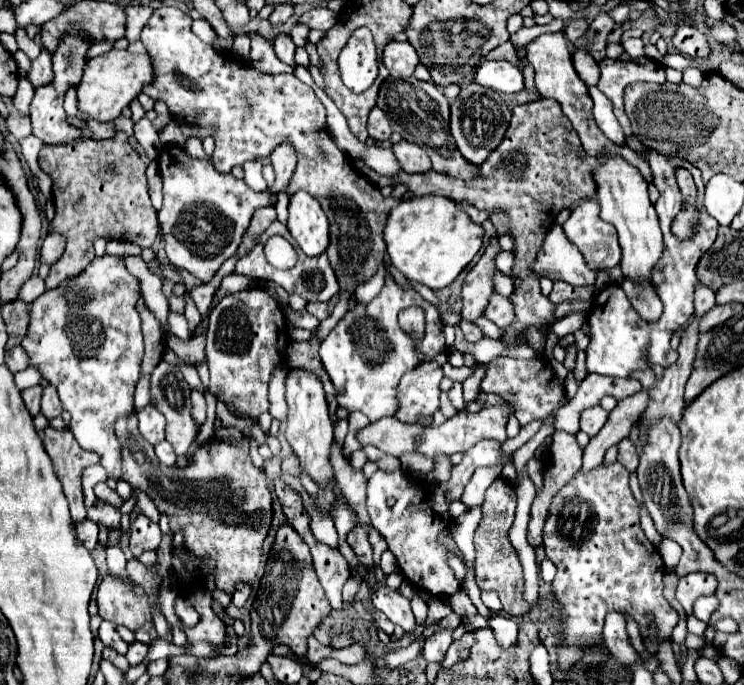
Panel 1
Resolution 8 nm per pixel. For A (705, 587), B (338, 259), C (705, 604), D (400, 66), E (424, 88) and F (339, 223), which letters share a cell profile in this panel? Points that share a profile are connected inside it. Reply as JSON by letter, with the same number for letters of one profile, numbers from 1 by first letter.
{"A":1,"B":2,"C":3,"D":4,"E":5,"F":2}

